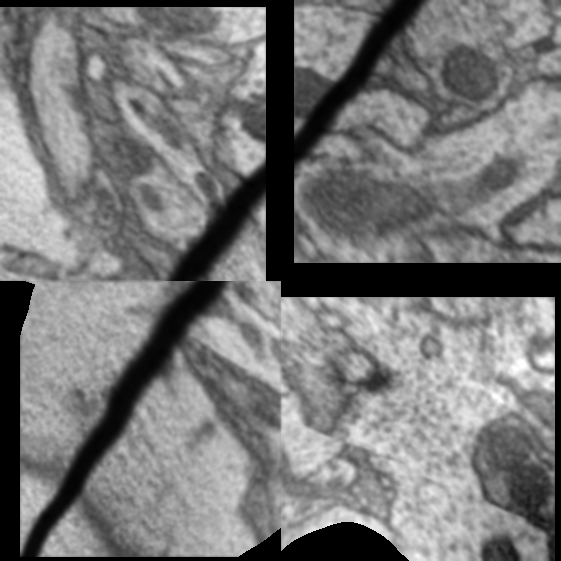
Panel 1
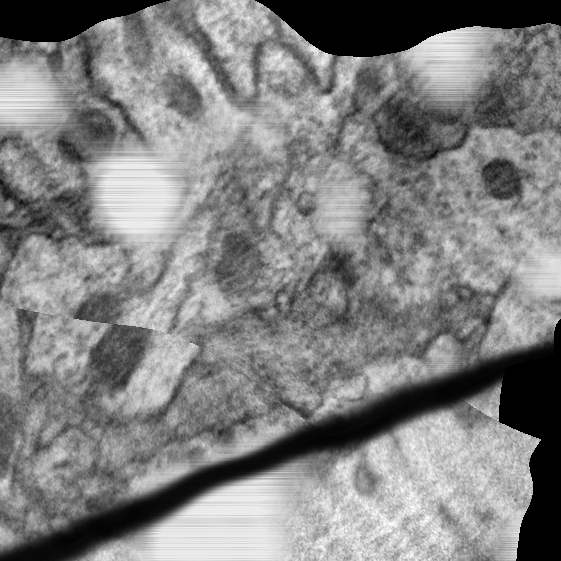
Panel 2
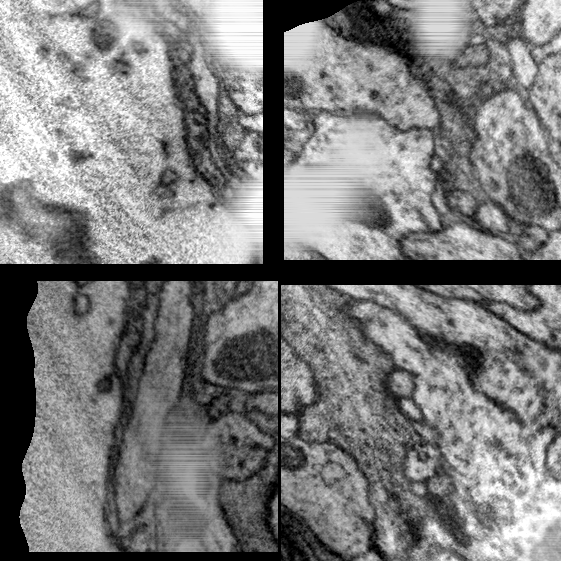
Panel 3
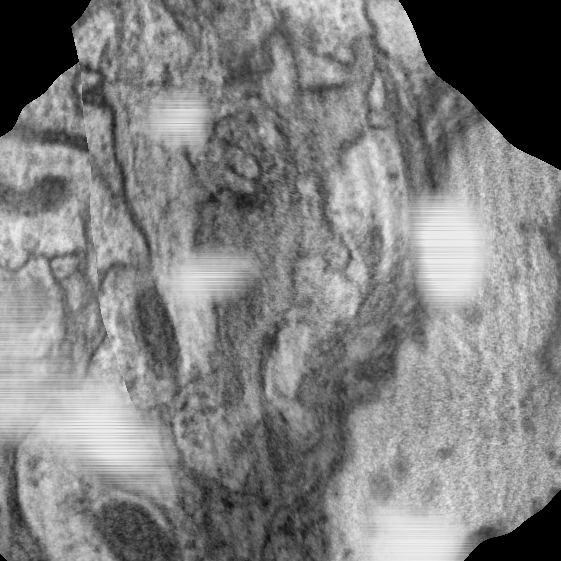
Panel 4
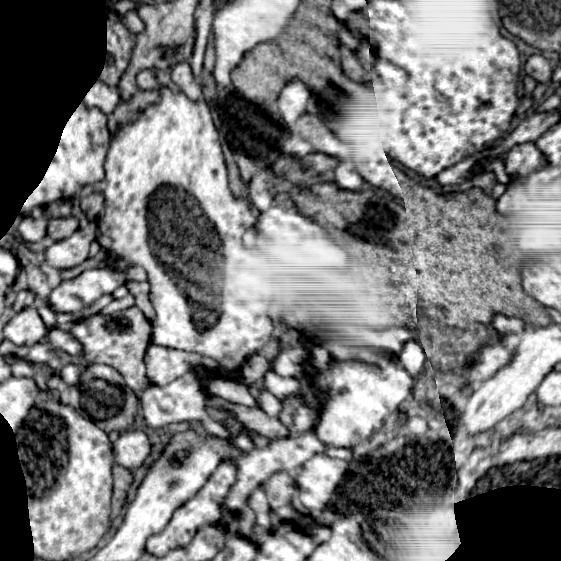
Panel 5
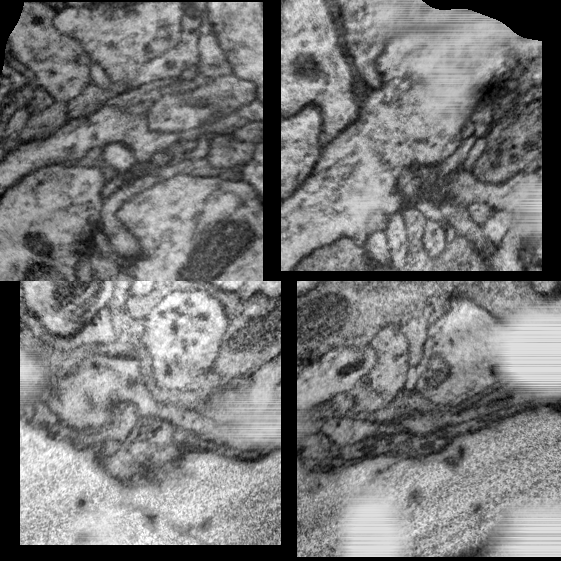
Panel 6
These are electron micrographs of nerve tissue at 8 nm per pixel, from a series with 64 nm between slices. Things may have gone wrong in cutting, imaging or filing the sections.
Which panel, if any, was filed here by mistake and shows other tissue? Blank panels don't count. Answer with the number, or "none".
5

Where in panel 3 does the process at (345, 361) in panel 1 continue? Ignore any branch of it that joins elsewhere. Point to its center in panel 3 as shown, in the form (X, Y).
(421, 463)

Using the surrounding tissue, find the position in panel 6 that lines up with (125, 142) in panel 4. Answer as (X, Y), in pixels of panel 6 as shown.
(350, 141)

